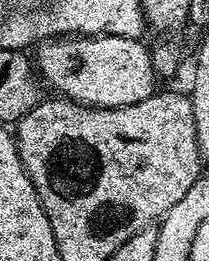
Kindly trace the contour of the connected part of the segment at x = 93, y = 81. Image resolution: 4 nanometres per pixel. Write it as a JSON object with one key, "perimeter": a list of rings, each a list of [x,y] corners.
{"perimeter":[[[98,34],[95,36],[76,36],[66,37],[59,40],[49,40],[40,43],[34,54],[34,65],[43,81],[53,86],[57,95],[63,96],[73,102],[80,102],[83,106],[97,106],[98,108],[118,108],[119,106],[129,106],[138,104],[146,100],[157,89],[158,77],[154,67],[152,67],[152,50],[143,46],[140,38],[127,38],[126,36],[110,36],[109,34]]]}

